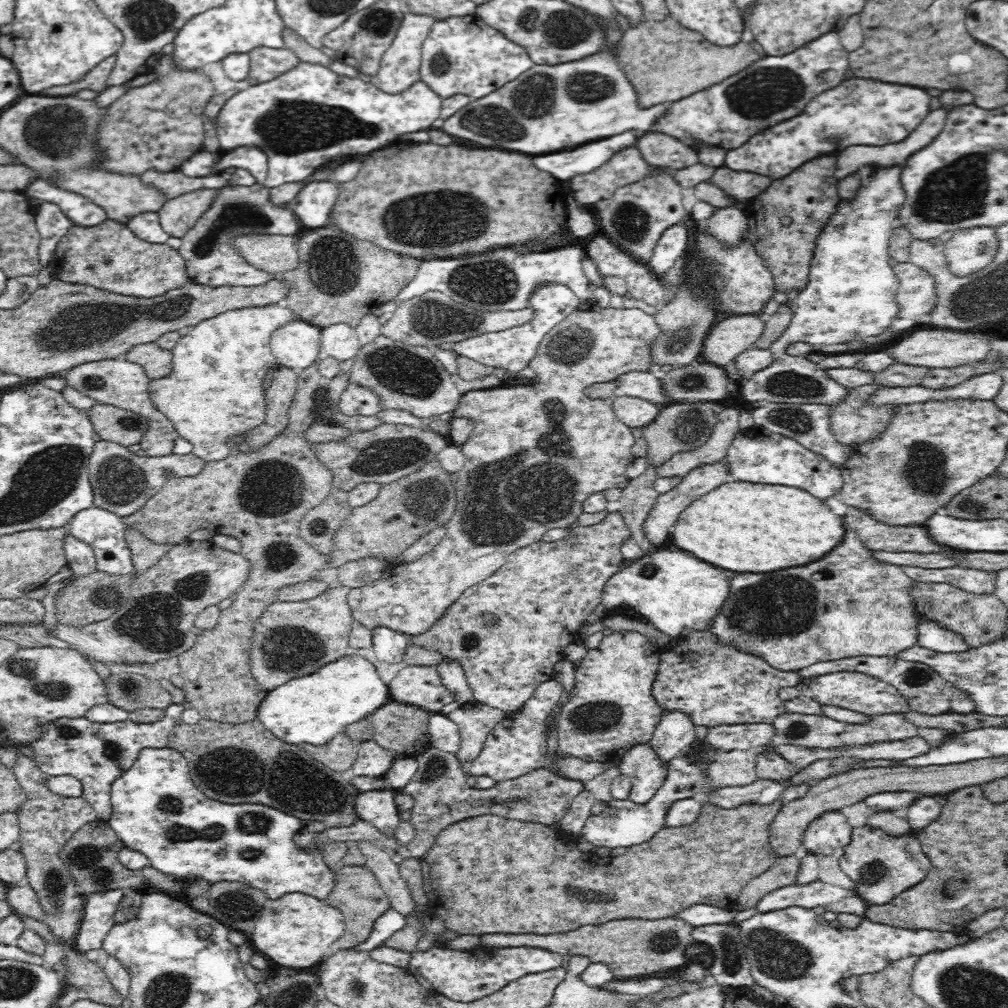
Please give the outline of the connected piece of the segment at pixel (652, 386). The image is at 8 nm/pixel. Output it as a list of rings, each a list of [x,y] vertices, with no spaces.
[[[632,371],[620,374],[615,380],[618,394],[647,399],[656,405],[667,405],[673,400],[666,395],[658,374]]]

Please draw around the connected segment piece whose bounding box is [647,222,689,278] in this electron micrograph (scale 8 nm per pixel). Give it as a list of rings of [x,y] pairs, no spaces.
[[[684,222],[674,225],[662,234],[656,243],[650,261],[649,270],[658,277],[664,276],[676,264],[676,260],[684,256],[688,248],[688,228]]]

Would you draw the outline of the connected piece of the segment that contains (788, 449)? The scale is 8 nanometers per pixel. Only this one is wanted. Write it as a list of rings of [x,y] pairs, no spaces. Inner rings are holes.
[[[762,428],[740,430],[728,447],[726,461],[733,481],[796,486],[822,500],[836,496],[843,485],[840,467],[808,450],[797,440]]]

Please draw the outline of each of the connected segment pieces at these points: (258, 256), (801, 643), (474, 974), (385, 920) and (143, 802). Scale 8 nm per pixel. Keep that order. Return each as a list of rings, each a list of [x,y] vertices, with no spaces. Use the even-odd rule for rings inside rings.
[[[248,234],[235,239],[239,257],[266,274],[286,274],[299,264],[298,238],[291,235]]]
[[[846,529],[842,544],[838,544],[828,556],[806,566],[770,574],[738,574],[730,584],[730,598],[722,612],[709,624],[709,634],[715,636],[717,644],[760,657],[780,673],[795,673],[816,662],[839,661],[860,655],[895,656],[917,644],[922,619],[912,597],[914,586],[915,581],[901,566],[876,561],[857,532]]]
[[[435,944],[427,951],[412,950],[409,954],[408,970],[414,975],[419,974],[426,978],[432,984],[434,993],[456,1002],[474,1002],[476,999],[494,994],[527,974],[543,973],[562,967],[564,963],[562,954],[528,946],[489,947],[480,944],[473,949],[461,951]]]
[[[390,906],[380,918],[375,920],[375,924],[372,925],[371,933],[365,940],[365,944],[353,946],[351,949],[358,952],[362,952],[362,950],[370,952],[381,946],[385,940],[388,940],[392,934],[404,928],[404,926],[406,926],[406,917]]]
[[[161,747],[140,750],[138,759],[111,786],[111,807],[112,816],[107,821],[109,827],[126,847],[144,854],[151,866],[164,874],[178,878],[198,876],[210,883],[224,880],[243,882],[264,890],[270,898],[276,899],[288,892],[304,892],[325,900],[333,891],[333,869],[326,866],[321,851],[313,847],[300,849],[292,839],[305,828],[305,822],[266,805],[228,804],[208,798],[192,784],[186,758],[175,749]]]

